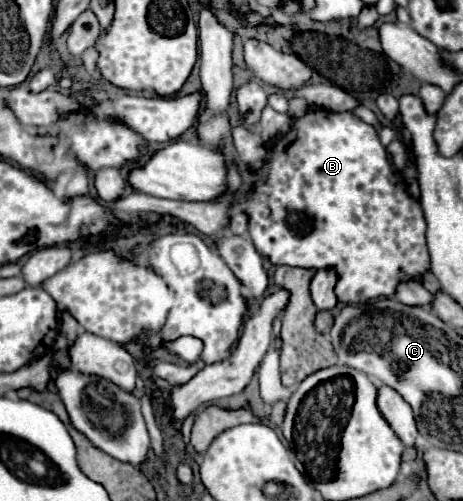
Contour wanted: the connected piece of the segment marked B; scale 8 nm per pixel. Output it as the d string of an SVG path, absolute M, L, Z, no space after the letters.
M309 108L301 118L293 120L291 130L267 144L269 156L263 160L263 166L257 170L249 170L239 160L233 160L237 170L241 172L241 192L237 192L237 208L247 214L249 218L249 236L257 248L257 252L263 258L269 258L273 266L291 266L291 268L309 268L309 270L321 270L321 268L335 268L337 272L337 284L335 284L335 296L343 304L365 304L369 300L377 298L389 298L395 294L397 286L407 280L423 282L423 274L429 272L429 252L425 244L425 220L421 204L407 192L407 184L401 178L401 174L393 168L391 160L387 158L385 146L379 142L377 130L365 122L361 122L353 112L329 112L323 108Z

